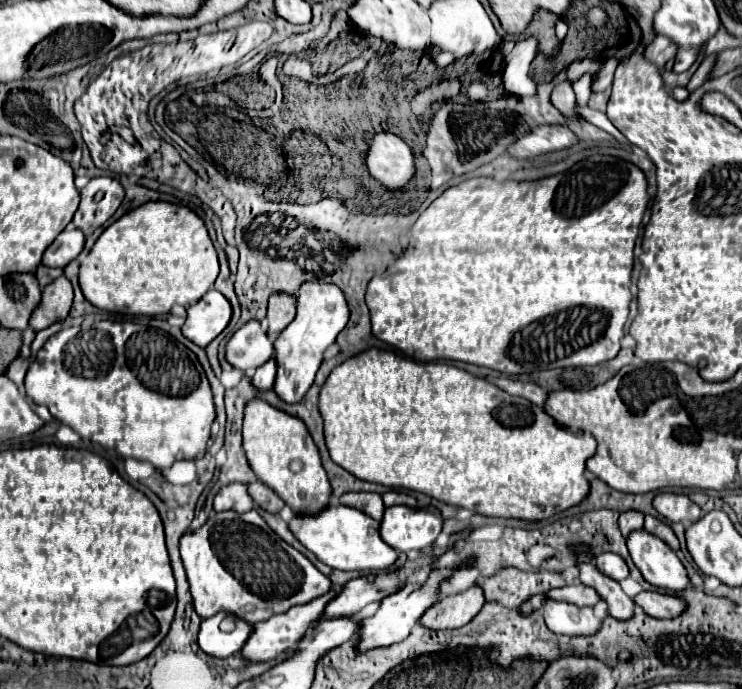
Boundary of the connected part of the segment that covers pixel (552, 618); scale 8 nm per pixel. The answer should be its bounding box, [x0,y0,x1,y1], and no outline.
[542,599,600,635]

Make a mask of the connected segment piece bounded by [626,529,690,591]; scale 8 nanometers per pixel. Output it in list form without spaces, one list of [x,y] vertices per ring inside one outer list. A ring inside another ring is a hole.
[[[640,529],[628,535],[626,545],[634,565],[650,585],[670,591],[682,591],[688,587],[690,581],[682,561],[662,539]]]

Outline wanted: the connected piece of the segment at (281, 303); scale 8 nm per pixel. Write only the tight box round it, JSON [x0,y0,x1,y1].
[264,291,296,333]

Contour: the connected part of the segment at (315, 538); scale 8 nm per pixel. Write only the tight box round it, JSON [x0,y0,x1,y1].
[288,505,396,571]

